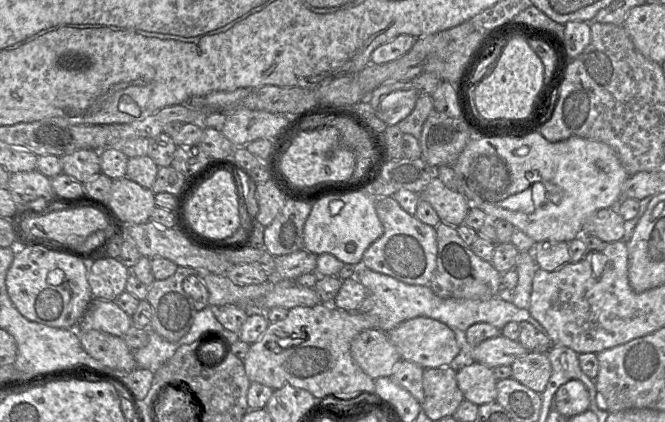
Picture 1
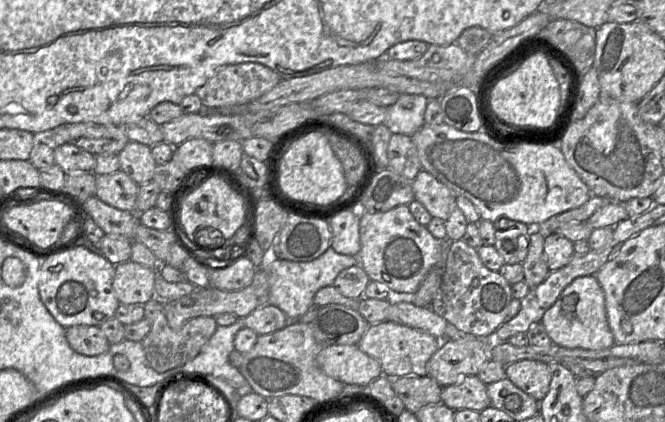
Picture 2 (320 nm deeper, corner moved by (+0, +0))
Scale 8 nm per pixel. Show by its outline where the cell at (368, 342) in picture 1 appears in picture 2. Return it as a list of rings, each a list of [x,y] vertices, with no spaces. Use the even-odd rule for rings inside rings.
[[[358,345],[324,346],[317,365],[328,376],[345,385],[368,387],[382,375],[380,364]]]

